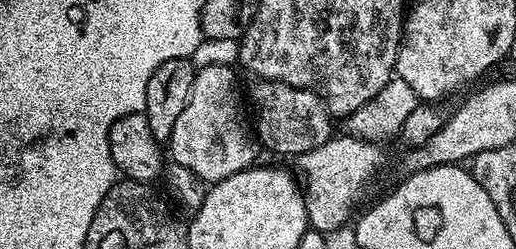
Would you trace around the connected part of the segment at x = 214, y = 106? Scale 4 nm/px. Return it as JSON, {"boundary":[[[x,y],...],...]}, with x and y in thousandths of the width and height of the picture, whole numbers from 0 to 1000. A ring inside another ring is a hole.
{"boundary":[[[438,257],[390,261],[376,293],[364,426],[329,542],[328,639],[372,683],[393,731],[421,731],[486,671],[500,610],[504,582],[481,478],[471,357],[461,357],[459,297]]]}

